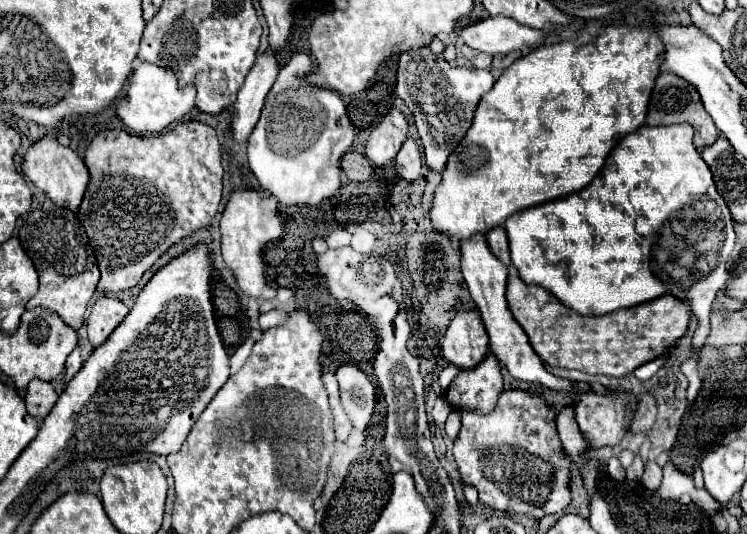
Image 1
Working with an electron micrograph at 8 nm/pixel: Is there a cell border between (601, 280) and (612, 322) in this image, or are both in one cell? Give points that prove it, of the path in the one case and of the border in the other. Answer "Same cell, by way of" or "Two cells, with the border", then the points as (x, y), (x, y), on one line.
Two cells, with the border (548, 289), (563, 305), (584, 316), (606, 315), (619, 309), (641, 305), (641, 303), (646, 303), (662, 296)

